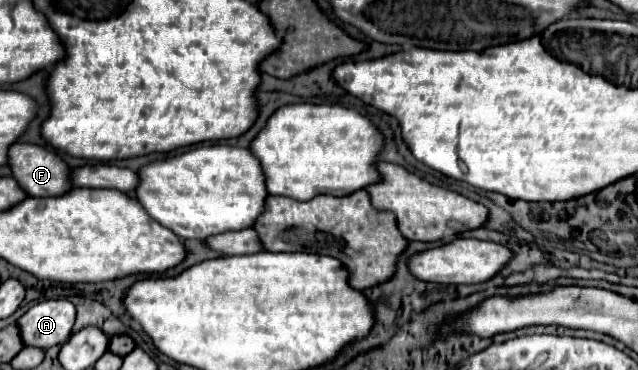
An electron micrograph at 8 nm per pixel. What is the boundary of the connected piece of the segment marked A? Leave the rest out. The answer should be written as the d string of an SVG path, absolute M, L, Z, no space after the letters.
M64 298L34 304L16 322L22 336L22 344L42 350L64 344L70 338L74 316L74 304Z

